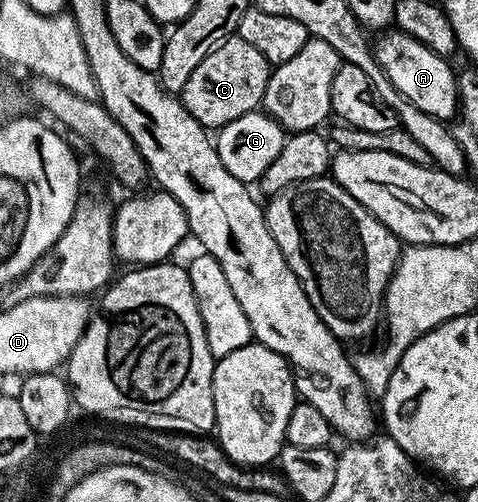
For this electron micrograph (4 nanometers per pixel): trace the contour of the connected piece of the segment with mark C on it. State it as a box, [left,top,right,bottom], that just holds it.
[178,34,270,129]

